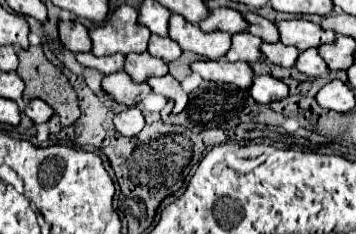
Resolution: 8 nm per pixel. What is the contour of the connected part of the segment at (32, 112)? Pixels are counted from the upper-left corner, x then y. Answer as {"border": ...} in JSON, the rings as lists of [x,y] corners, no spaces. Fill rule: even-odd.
{"border":[[[30,99],[24,107],[24,113],[34,121],[34,123],[46,123],[50,115],[54,113],[42,99]]]}

